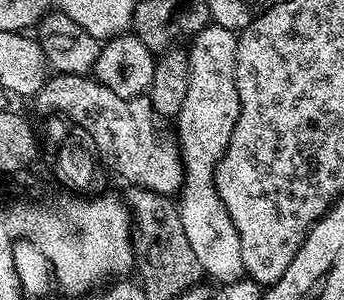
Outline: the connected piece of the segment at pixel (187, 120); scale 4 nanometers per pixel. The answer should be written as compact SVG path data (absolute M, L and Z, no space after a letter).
M207 25L193 36L194 44L188 47L190 56L190 80L188 81L188 93L184 97L184 105L178 110L176 122L178 133L176 140L181 151L185 179L180 190L180 198L177 200L180 220L183 221L185 236L188 237L188 245L196 253L203 272L215 279L215 284L234 283L243 278L242 258L240 257L240 237L237 235L236 225L225 208L224 201L218 196L214 185L214 173L217 165L225 156L229 139L236 127L237 117L240 116L240 101L238 90L234 80L234 51L238 47L235 32L217 25Z

